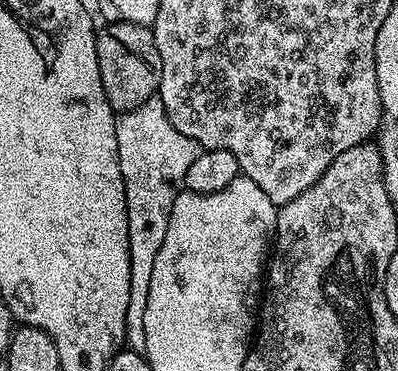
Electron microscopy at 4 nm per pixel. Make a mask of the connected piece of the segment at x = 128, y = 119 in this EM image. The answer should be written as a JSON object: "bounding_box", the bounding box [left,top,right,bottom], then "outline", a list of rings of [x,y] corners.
{"bounding_box":[115,97,203,352],"outline":[[[160,97],[143,101],[139,109],[122,111],[117,115],[115,141],[119,153],[119,169],[125,182],[125,204],[127,205],[127,229],[129,230],[129,256],[131,257],[131,297],[127,305],[127,325],[125,326],[125,343],[134,351],[144,352],[143,313],[147,313],[147,289],[151,289],[151,269],[155,269],[155,257],[159,257],[159,245],[163,245],[163,236],[167,234],[167,221],[171,205],[182,190],[187,168],[195,162],[195,157],[203,150],[200,143],[191,137],[183,137],[171,125],[167,109],[163,109]]]}

